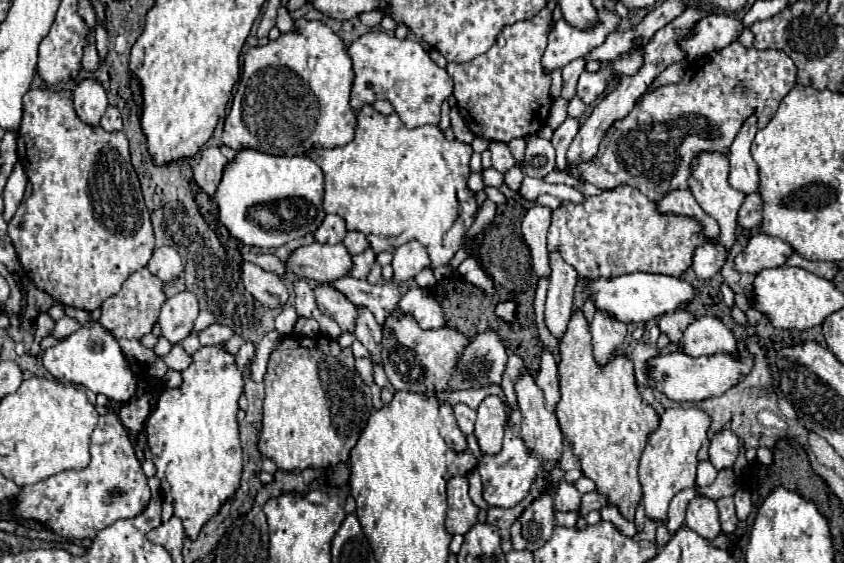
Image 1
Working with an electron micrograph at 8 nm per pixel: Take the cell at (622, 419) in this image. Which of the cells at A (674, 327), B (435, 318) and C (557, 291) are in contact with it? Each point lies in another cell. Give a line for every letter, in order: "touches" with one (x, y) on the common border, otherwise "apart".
A: apart
B: apart
C: touches (567, 325)

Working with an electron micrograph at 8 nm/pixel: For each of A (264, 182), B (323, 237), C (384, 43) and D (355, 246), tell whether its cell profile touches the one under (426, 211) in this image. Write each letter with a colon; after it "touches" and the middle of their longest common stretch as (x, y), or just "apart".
A: touches (324, 180)
B: touches (341, 217)
C: touches (412, 127)
D: touches (363, 235)

